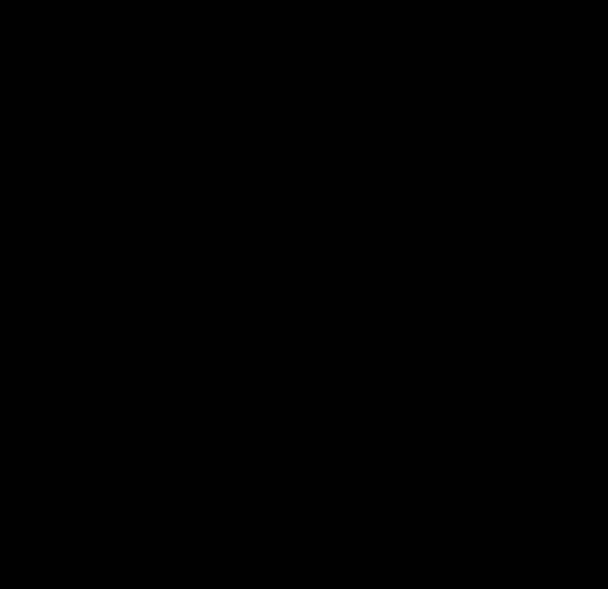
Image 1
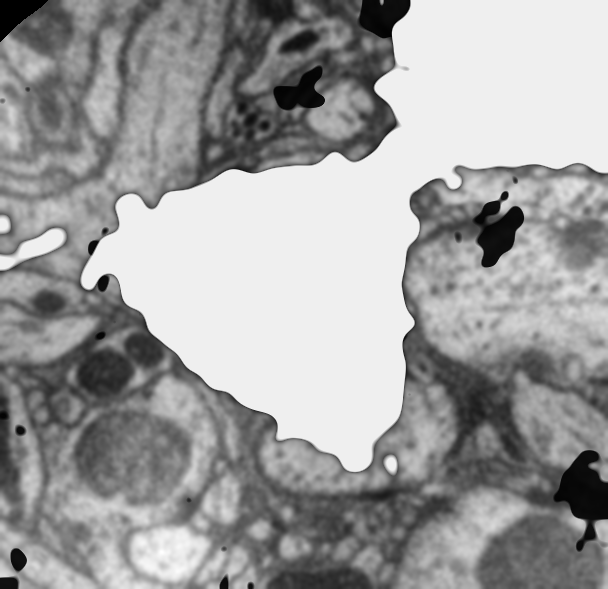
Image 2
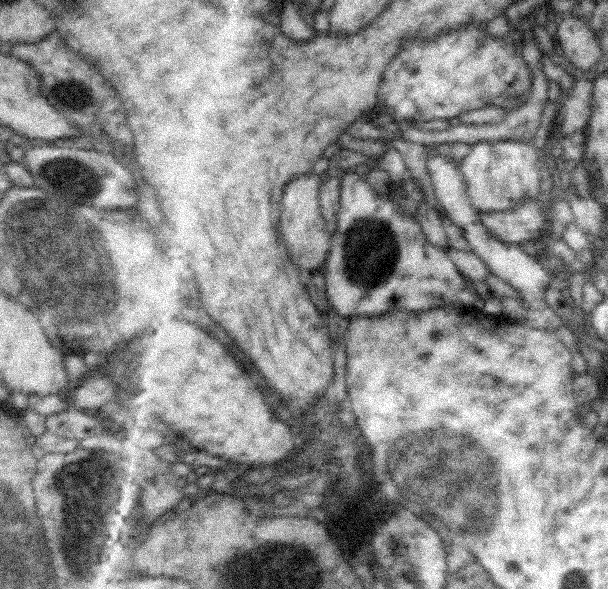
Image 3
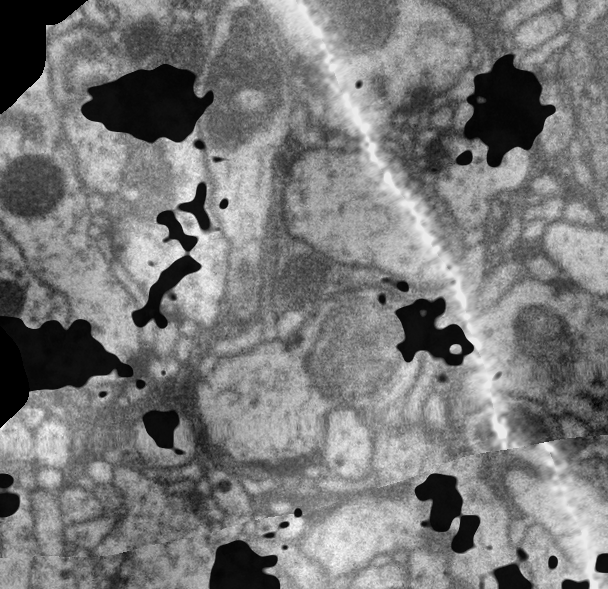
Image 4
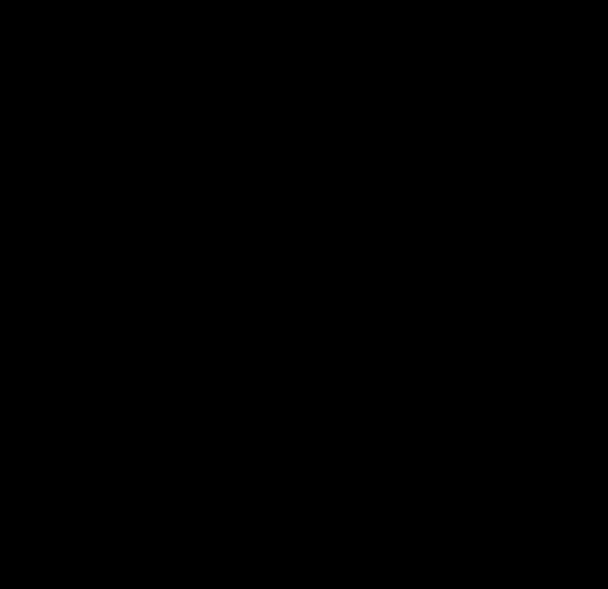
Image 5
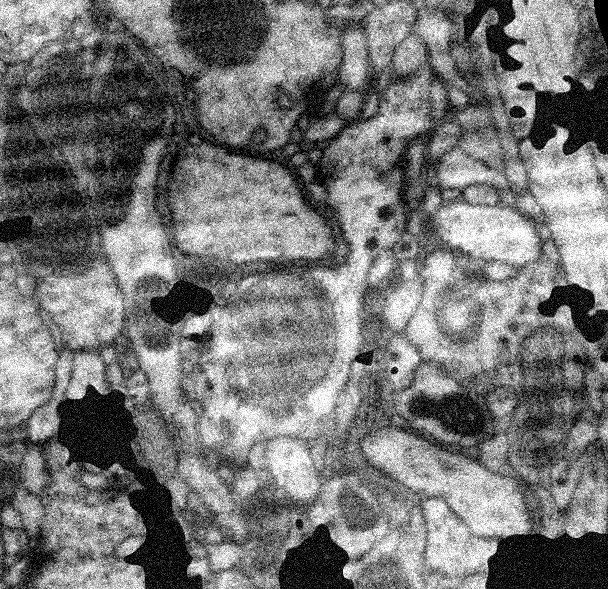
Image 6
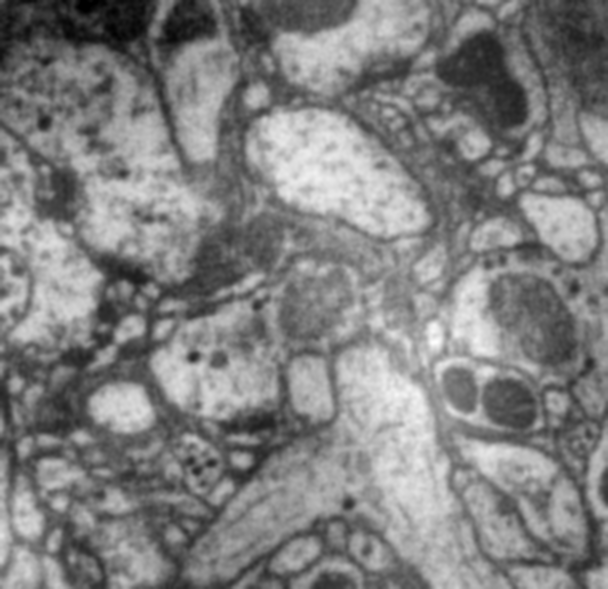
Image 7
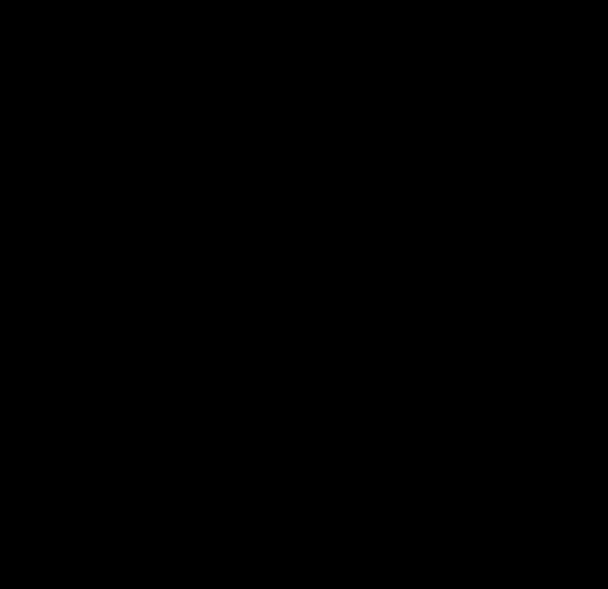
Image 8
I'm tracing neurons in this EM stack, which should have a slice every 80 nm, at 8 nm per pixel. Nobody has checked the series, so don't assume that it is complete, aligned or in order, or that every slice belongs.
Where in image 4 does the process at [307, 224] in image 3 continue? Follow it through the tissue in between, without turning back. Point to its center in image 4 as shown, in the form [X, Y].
[348, 449]

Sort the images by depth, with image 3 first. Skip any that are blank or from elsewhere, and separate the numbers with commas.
3, 2, 7, 4, 6

